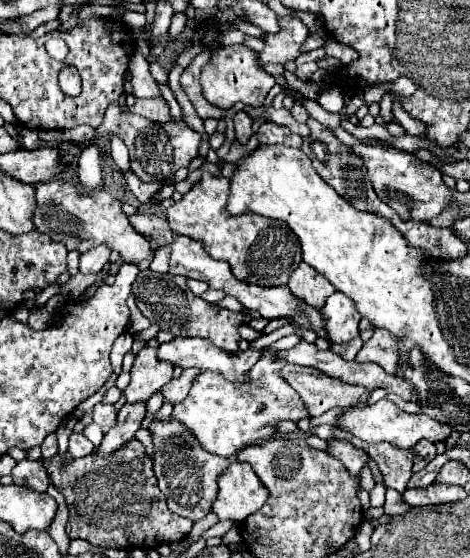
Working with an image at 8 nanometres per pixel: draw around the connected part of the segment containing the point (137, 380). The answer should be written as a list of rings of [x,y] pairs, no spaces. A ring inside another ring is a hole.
[[[144,346],[134,360],[130,370],[132,380],[124,390],[128,402],[142,402],[148,400],[154,392],[158,392],[166,382],[172,378],[172,364],[160,362],[156,356],[156,348]]]

